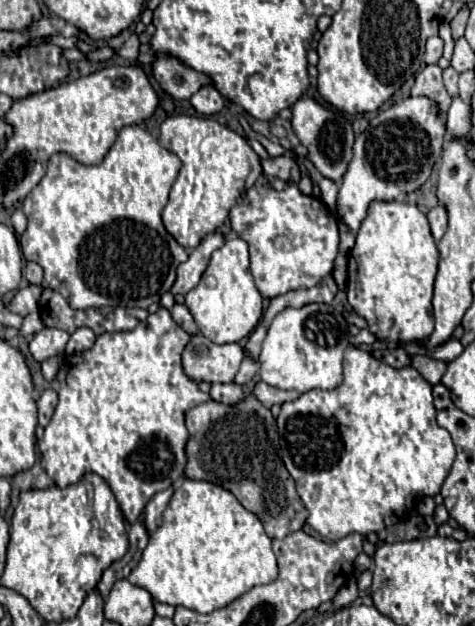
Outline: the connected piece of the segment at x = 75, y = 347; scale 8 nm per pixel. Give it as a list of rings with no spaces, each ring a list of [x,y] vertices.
[[[79,327],[75,333],[71,333],[71,339],[65,347],[65,353],[73,355],[73,353],[81,353],[85,349],[91,349],[93,341],[95,341],[95,333],[89,327]]]

